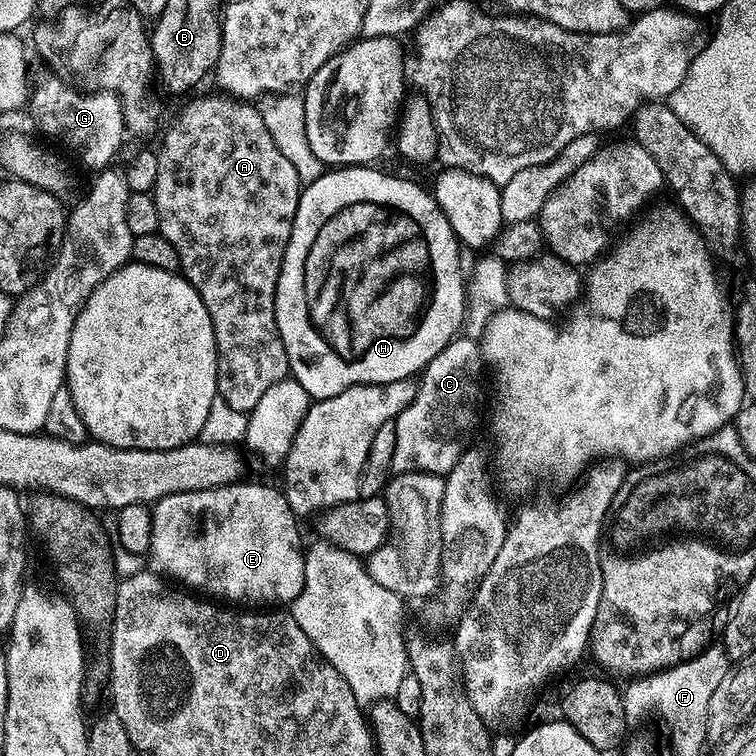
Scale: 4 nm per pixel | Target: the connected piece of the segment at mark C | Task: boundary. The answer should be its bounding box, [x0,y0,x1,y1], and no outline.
[392,338,486,476]

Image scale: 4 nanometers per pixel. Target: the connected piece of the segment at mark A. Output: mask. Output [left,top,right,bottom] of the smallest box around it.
[151,94,302,414]

